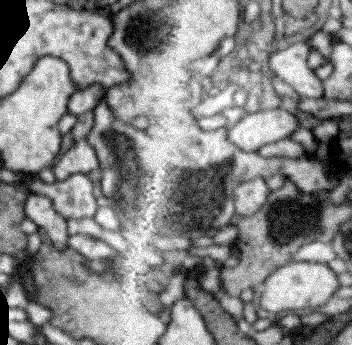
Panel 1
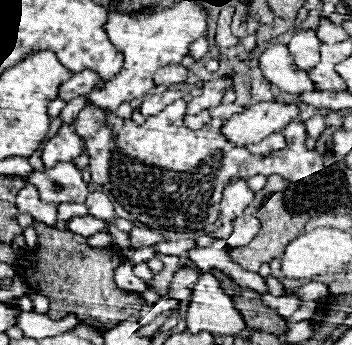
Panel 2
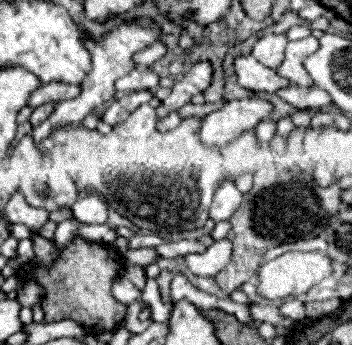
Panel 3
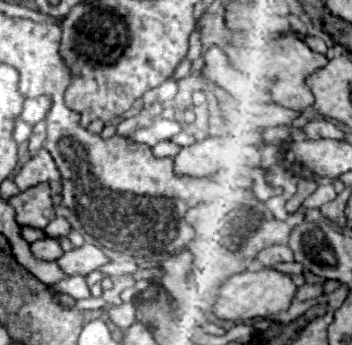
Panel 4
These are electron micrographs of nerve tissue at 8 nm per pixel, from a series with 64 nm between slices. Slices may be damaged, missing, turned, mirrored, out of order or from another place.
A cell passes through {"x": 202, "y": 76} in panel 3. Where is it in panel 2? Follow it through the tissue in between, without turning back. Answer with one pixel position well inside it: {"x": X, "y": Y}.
{"x": 214, "y": 90}

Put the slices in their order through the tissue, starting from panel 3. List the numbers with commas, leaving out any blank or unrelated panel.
3, 2, 1, 4

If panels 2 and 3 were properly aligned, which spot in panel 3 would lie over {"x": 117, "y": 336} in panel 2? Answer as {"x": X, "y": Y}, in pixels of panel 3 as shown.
{"x": 113, "y": 339}

